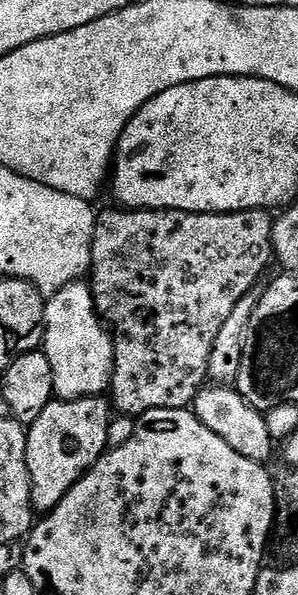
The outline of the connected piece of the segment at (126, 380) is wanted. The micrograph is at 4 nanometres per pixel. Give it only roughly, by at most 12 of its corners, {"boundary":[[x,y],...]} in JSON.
{"boundary":[[100,210],[110,405],[183,410],[273,261],[267,210]]}

